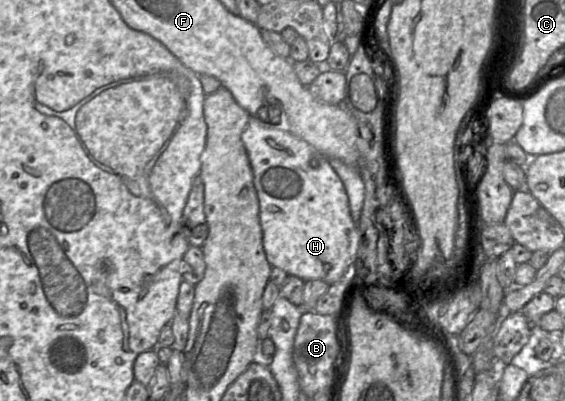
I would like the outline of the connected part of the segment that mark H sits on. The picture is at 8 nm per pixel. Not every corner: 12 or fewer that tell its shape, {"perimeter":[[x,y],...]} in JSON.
{"perimeter":[[250,116],[272,267],[340,281],[359,248],[329,159]]}

